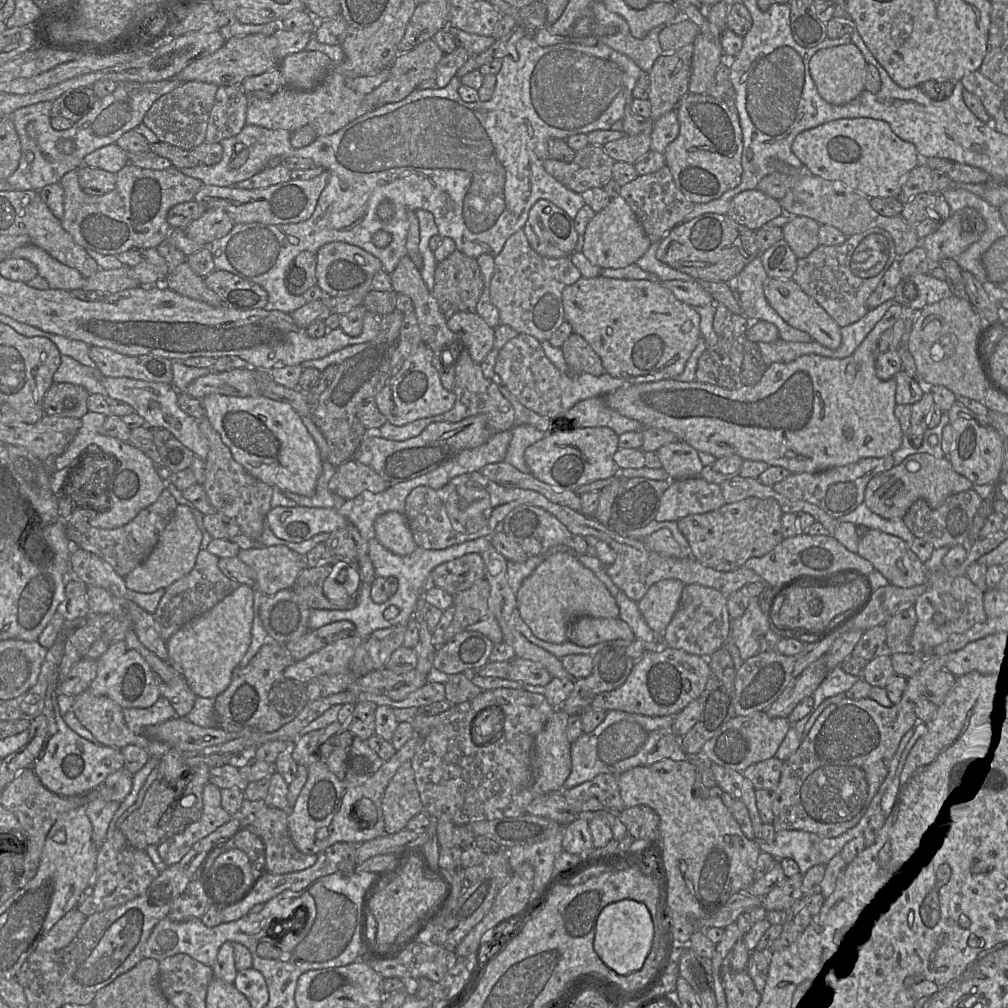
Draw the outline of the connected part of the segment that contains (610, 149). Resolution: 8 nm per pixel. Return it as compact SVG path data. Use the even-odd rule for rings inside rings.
M647 128L638 135L624 135L618 140L602 146L613 160L634 164L645 153L650 151L652 128Z

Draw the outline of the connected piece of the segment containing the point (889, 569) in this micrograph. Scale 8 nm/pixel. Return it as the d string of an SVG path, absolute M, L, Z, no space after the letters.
M861 529L858 552L889 584L911 588L923 584L927 571L901 538L877 529Z

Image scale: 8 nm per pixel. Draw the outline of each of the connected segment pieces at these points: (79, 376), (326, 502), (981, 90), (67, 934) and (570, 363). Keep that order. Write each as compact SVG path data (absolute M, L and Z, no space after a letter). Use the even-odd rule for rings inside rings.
M61 355L60 366L53 374L53 382L80 385L89 394L101 394L106 397L108 396L107 392L100 382L102 376L97 367L92 368L67 355Z
M322 461L322 473L318 478L316 492L313 496L302 496L292 492L283 493L297 506L339 509L346 500L333 494L328 488L329 481L334 473L335 466L329 461Z
M978 70L966 74L960 81L966 90L980 99L990 117L995 118L1006 92Z
M77 908L71 909L51 928L35 951L53 952L66 947L75 938L85 920L86 916Z
M572 332L561 350L569 372L573 375L587 373L600 376L605 372L600 357L581 335Z

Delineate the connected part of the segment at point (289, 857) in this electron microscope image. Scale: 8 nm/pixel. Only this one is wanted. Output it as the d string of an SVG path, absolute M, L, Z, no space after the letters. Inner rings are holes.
M244 799L238 817L244 820L249 829L266 845L266 865L273 874L287 874L311 867L317 860L317 855L307 855L300 852L294 845L288 830L289 810L268 806L264 800L251 801Z

